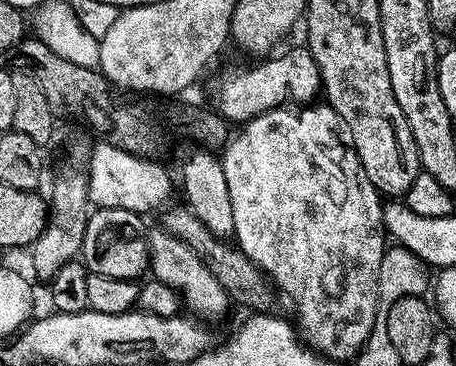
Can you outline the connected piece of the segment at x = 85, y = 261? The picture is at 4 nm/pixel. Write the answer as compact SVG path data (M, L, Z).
M101 207L92 210L87 217L85 225L85 237L83 238L83 250L81 252L81 262L90 274L101 277L111 277L113 279L133 279L138 280L142 271L146 272L149 267L147 257L147 244L144 232L139 232L140 216L129 209L113 209L112 207Z

